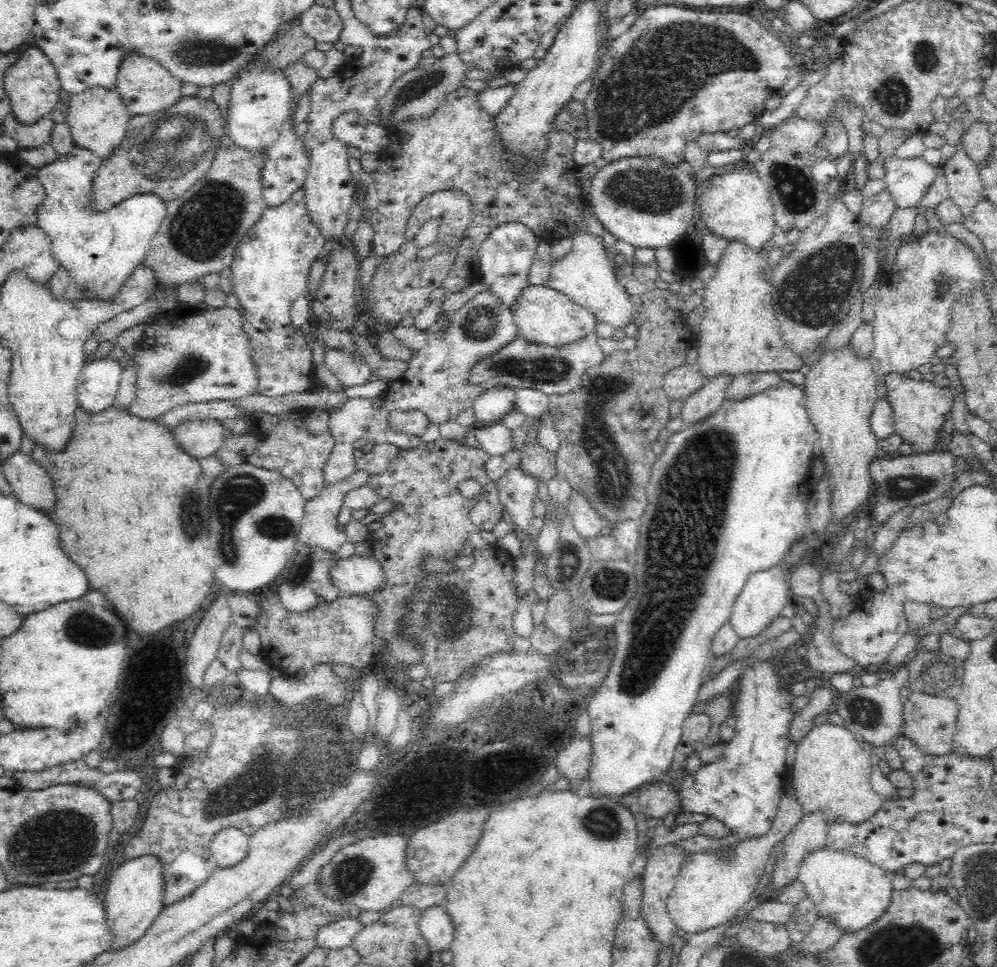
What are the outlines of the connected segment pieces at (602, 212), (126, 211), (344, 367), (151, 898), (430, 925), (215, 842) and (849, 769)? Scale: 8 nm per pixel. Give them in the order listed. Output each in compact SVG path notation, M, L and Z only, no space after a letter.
M652 155L612 160L593 174L591 182L590 194L586 200L592 204L595 218L618 240L635 248L668 247L670 242L678 240L678 236L682 238L682 234L688 230L692 222L699 195L698 185L688 168L681 164L664 162L660 157Z
M74 143L70 153L57 154L52 164L36 167L36 179L46 193L46 198L37 207L37 225L50 237L55 259L71 274L76 286L90 293L88 298L110 300L118 294L124 280L144 260L152 238L168 215L168 208L160 196L153 192L144 192L124 198L123 202L112 209L94 211L91 201L93 178L102 163L102 158Z
M327 348L324 362L339 382L346 385L346 388L368 382L371 367L362 356L356 353L342 353L338 349Z
M142 854L136 858L125 858L111 874L105 906L107 927L113 934L112 950L124 948L144 936L154 918L164 908L163 864L153 854Z
M430 906L421 911L419 931L429 944L430 950L448 950L453 941L454 925L445 907Z
M235 826L220 828L214 837L210 842L209 850L217 867L234 866L248 854L249 836L239 828Z
M828 722L813 725L804 734L804 738L801 738L800 742L797 743L795 763L788 774L788 780L795 789L795 796L802 805L804 814L821 810L829 824L834 820L849 822L850 824L860 824L860 822L868 820L882 806L882 798L870 785L872 761L870 753L859 745L855 734L848 730L845 725L840 726Z

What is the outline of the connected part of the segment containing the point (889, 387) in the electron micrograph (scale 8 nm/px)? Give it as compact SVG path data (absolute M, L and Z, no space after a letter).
M888 372L881 376L886 387L886 400L892 409L895 431L906 443L912 443L914 453L934 450L938 428L946 421L943 416L952 408L953 392L950 386L938 386L926 379L912 379L900 372Z

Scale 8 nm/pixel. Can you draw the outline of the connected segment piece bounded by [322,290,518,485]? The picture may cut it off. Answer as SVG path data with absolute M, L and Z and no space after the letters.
M486 290L476 294L466 304L457 309L452 317L451 325L445 331L434 334L424 334L424 331L416 328L413 324L407 326L396 324L390 331L414 353L414 356L408 360L409 366L406 372L396 380L391 380L381 395L372 398L352 397L338 408L328 410L329 431L334 437L335 443L326 464L322 466L322 477L324 477L325 485L340 482L354 474L356 470L355 458L358 453L358 450L354 448L354 443L357 440L372 442L374 445L394 443L399 449L414 448L422 442L420 436L408 434L392 427L390 423L392 410L422 410L429 418L429 422L440 424L440 422L446 422L446 420L456 420L458 414L470 408L476 398L480 396L482 387L466 381L468 370L478 360L486 359L489 355L499 352L498 350L502 346L506 346L508 342L512 342L514 338L518 337L518 327L514 323L511 307L498 300L498 297L492 291Z

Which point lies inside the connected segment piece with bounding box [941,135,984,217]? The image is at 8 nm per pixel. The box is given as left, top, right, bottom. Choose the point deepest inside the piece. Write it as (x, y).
(961, 173)

